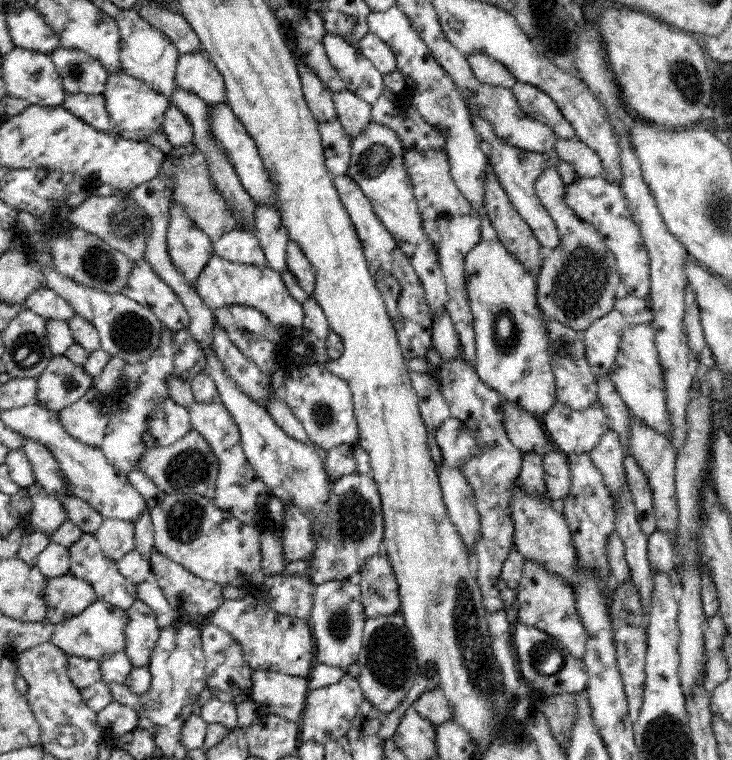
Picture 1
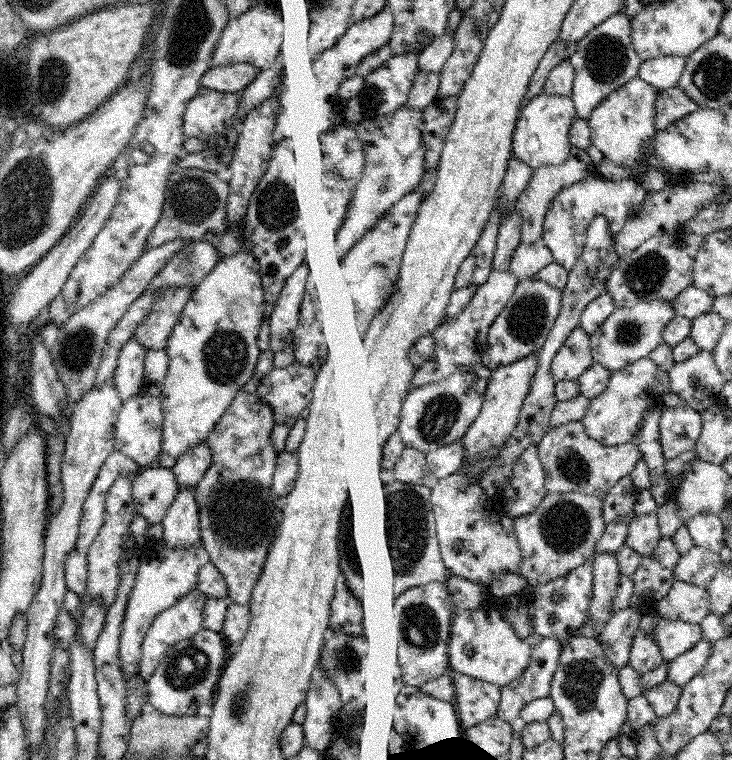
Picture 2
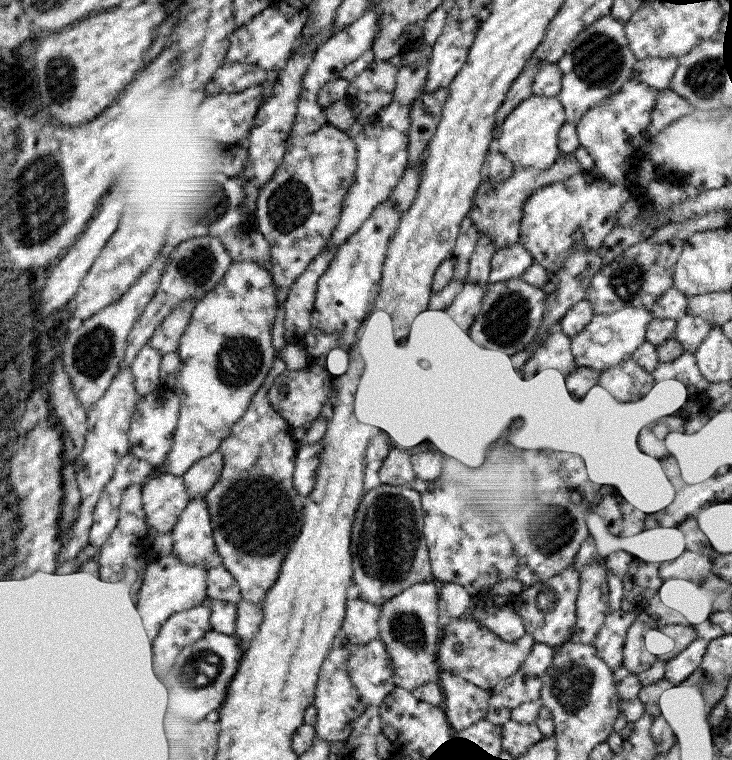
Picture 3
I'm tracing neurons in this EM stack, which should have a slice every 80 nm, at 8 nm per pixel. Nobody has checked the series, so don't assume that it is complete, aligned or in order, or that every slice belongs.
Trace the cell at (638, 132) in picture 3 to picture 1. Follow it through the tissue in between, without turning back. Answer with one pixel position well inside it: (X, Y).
(137, 110)

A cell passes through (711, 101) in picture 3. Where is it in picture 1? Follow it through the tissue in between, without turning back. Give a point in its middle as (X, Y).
(29, 75)

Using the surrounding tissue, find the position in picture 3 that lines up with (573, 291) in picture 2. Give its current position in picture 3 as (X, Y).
(551, 293)

